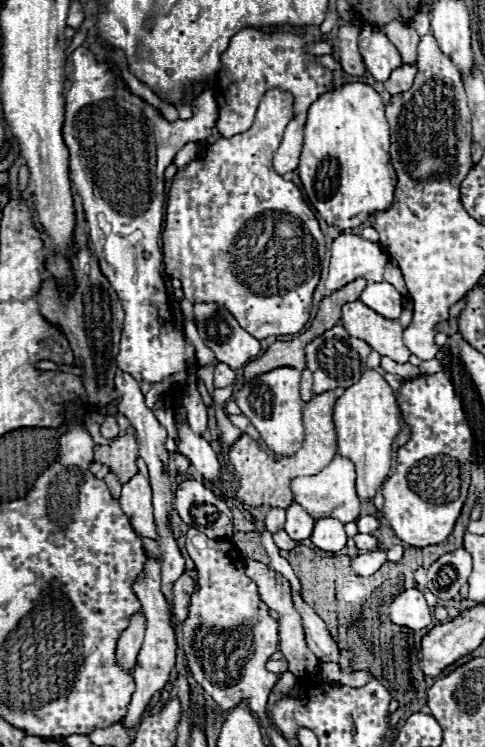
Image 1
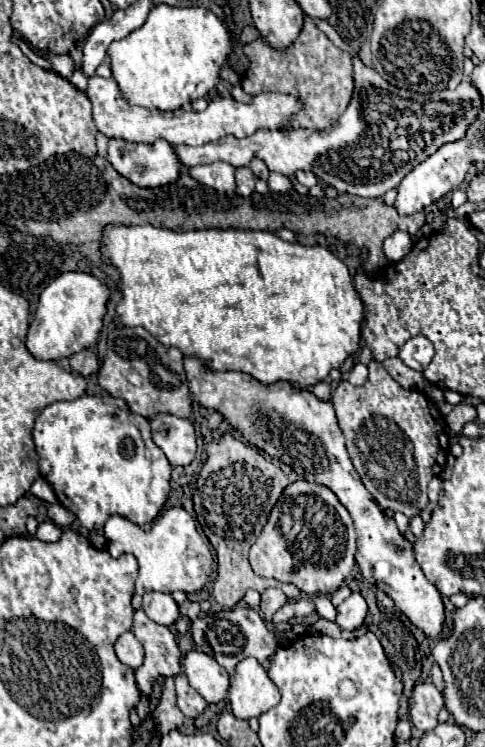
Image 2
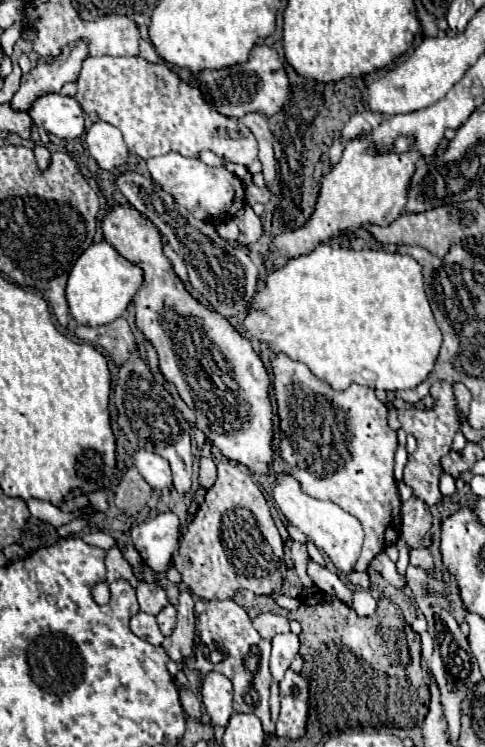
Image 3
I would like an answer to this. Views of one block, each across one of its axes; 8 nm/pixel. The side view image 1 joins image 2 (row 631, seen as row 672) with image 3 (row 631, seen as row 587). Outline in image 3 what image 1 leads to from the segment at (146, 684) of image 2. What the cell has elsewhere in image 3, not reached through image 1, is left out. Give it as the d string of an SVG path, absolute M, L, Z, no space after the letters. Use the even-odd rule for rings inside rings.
M138 612L138 614L132 616L132 620L130 620L130 628L132 628L132 632L134 632L136 636L144 638L146 642L150 642L150 644L154 644L154 646L162 644L162 640L164 640L164 636L162 636L162 632L160 632L160 628L158 628L158 624L156 624L156 616L152 616L152 614Z

